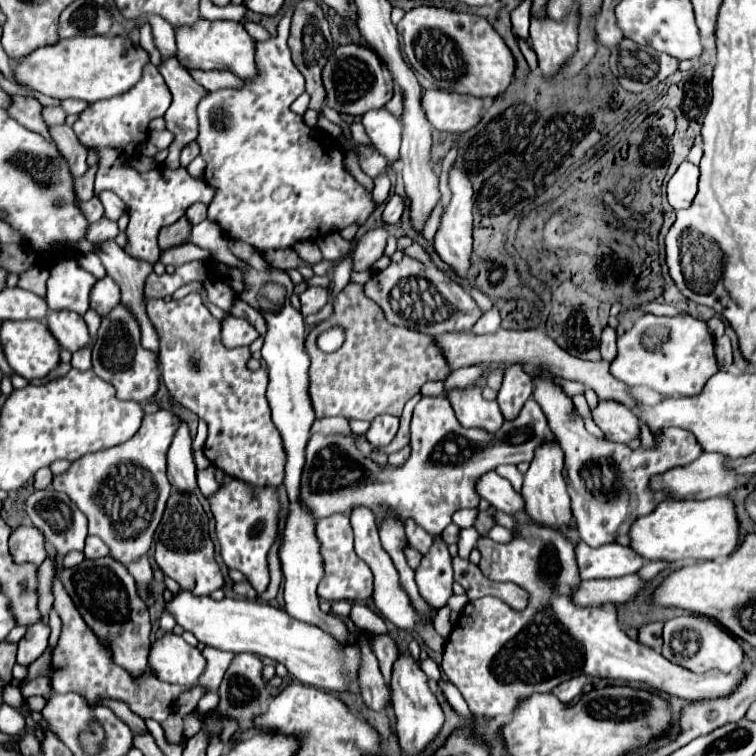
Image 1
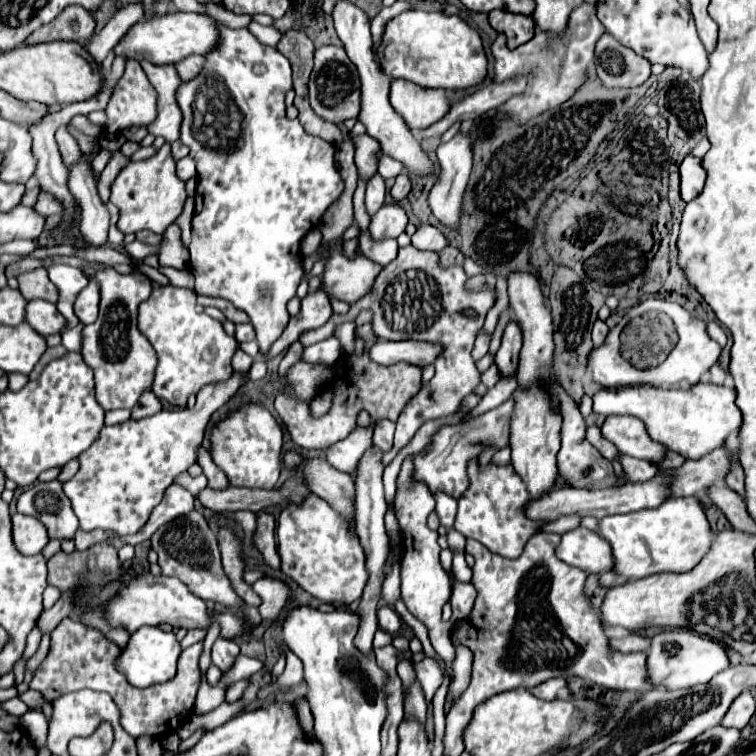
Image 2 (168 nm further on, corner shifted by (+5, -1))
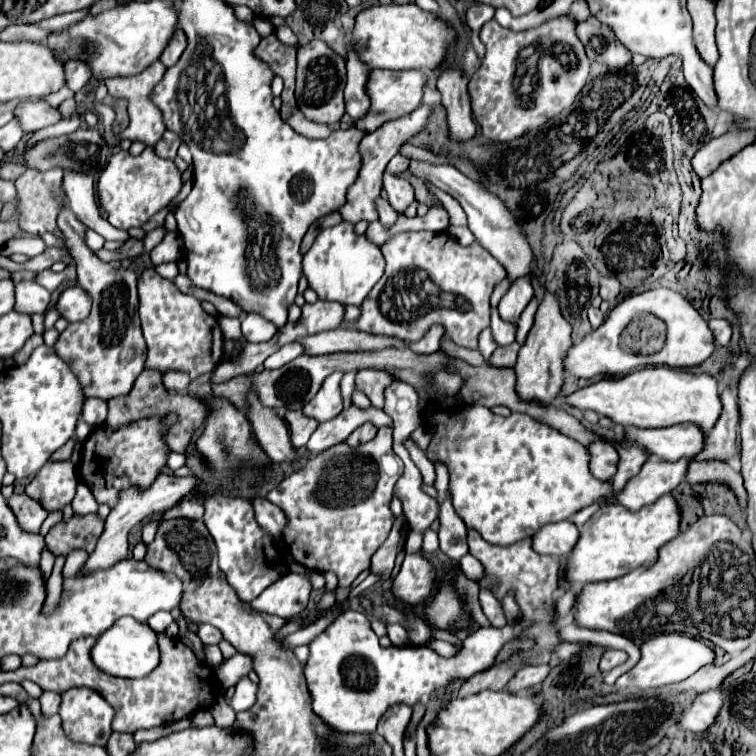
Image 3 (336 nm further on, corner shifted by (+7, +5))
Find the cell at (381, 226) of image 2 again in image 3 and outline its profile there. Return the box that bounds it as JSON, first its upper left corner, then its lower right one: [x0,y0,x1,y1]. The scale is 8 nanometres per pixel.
[384,174,414,214]

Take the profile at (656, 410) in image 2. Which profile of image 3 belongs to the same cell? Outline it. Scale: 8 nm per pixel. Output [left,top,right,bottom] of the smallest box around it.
[566,368,722,434]

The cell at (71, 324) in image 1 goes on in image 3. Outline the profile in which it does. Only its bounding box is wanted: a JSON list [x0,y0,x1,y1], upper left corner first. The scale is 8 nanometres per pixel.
[14,280,50,314]

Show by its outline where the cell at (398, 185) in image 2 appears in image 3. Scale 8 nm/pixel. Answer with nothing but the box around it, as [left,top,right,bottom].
[386,154,408,176]

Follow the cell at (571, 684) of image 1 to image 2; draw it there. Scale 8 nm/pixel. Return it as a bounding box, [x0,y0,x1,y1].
[530,678,566,700]

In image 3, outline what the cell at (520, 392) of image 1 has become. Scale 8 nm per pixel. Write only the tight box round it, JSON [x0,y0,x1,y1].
[498,278,532,324]

